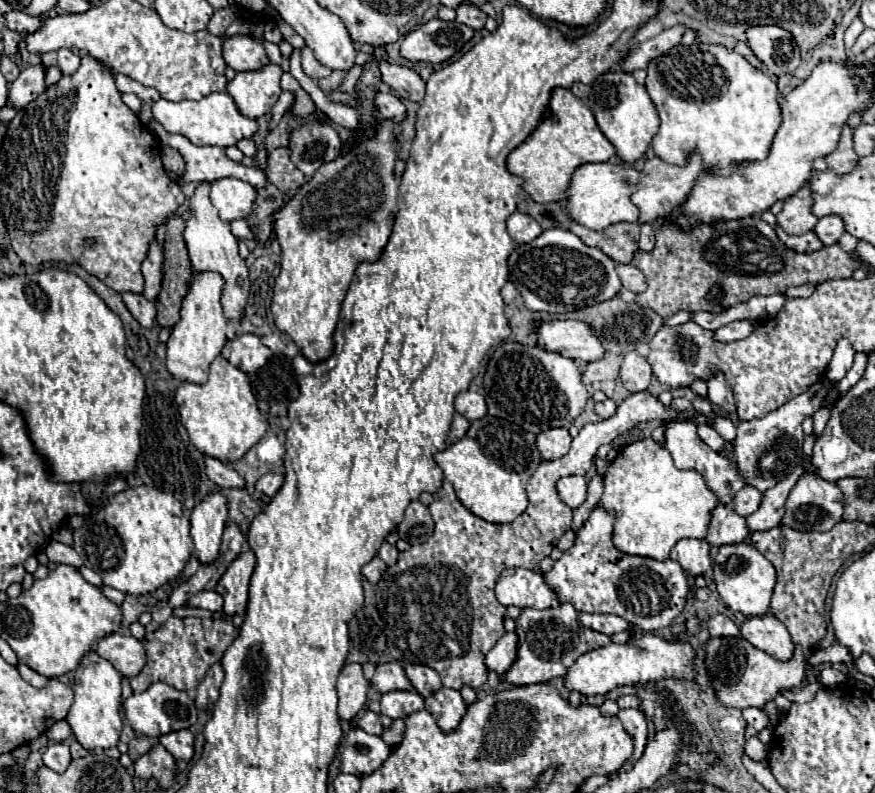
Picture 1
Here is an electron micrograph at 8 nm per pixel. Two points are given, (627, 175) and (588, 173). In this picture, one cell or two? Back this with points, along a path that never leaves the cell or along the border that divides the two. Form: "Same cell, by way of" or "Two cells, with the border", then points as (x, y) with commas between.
Same cell, by way of (606, 178)

